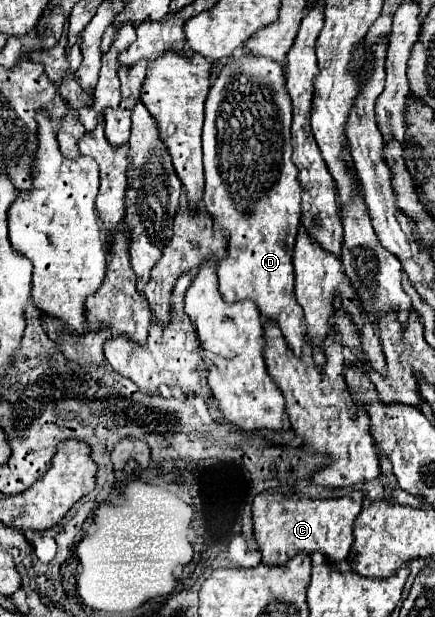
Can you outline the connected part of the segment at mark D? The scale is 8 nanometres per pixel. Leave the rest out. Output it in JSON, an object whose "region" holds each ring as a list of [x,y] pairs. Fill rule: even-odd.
{"region":[[[235,51],[205,101],[203,203],[215,219],[215,229],[229,231],[227,257],[217,265],[223,299],[255,301],[265,319],[277,321],[295,355],[301,355],[305,323],[295,301],[291,263],[301,219],[301,185],[291,161],[291,117],[281,63]]]}

